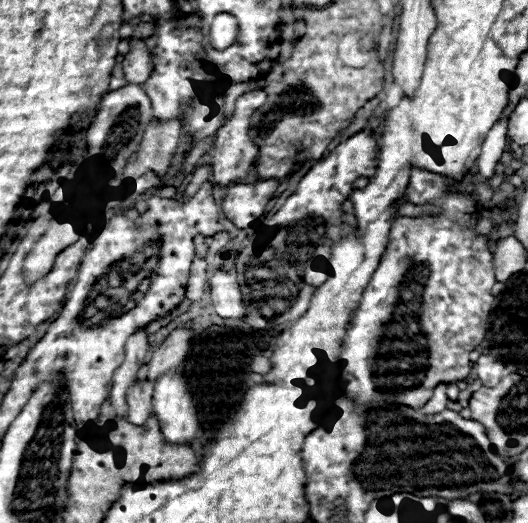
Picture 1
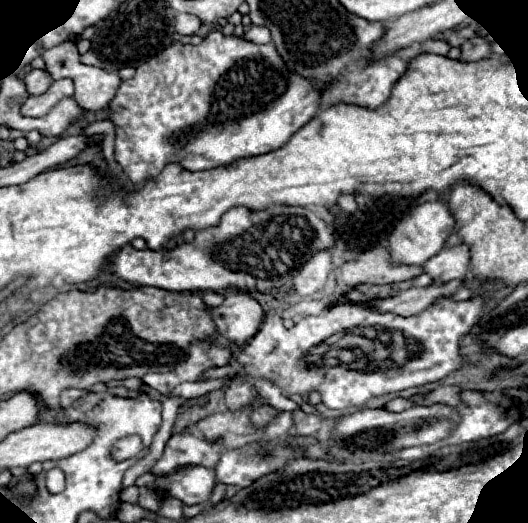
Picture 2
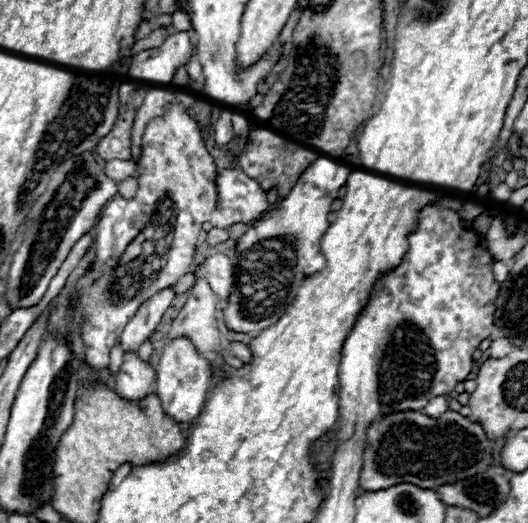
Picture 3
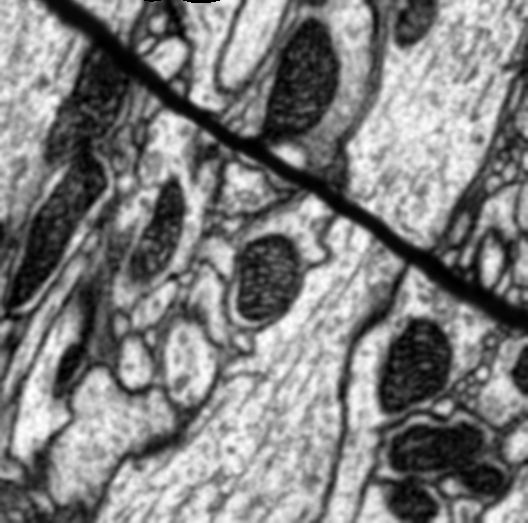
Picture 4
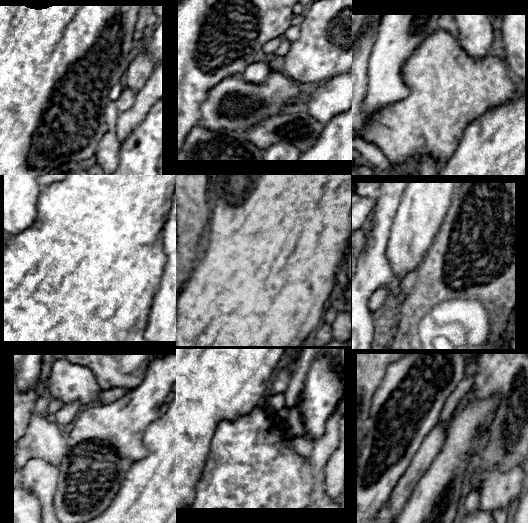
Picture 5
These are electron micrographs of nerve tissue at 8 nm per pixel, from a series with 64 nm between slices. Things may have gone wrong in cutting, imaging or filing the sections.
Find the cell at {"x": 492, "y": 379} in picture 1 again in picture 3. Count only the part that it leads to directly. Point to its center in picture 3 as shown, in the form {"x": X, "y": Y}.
{"x": 498, "y": 349}

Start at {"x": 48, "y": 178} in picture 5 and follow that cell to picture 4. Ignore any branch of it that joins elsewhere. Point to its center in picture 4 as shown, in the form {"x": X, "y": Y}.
{"x": 242, "y": 342}

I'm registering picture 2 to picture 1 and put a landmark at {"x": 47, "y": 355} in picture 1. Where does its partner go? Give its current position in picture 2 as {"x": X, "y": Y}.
{"x": 480, "y": 358}

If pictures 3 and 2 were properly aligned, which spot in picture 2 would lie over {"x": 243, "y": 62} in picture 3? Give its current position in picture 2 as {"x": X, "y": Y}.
{"x": 116, "y": 421}

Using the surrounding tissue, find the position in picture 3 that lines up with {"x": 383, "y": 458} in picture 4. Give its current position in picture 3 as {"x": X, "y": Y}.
{"x": 376, "y": 463}

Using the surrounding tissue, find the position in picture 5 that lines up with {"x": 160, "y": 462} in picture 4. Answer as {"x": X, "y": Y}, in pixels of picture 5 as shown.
{"x": 504, "y": 135}

